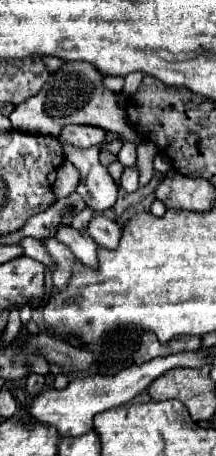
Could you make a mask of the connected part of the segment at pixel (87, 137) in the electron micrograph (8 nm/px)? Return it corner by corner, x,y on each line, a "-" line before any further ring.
67,126
61,130
63,138
77,146
77,148
91,148
91,146
101,146
107,138
107,132
103,128
95,126

